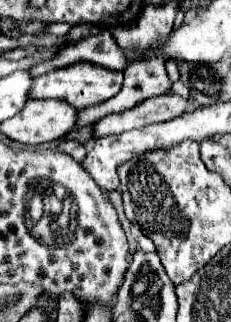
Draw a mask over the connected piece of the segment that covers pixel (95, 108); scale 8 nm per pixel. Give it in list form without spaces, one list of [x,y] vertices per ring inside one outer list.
[[[140,57],[138,61],[134,61],[134,63],[130,63],[126,67],[126,71],[124,71],[124,87],[116,97],[110,97],[110,101],[104,101],[102,105],[92,105],[92,107],[86,107],[86,109],[78,111],[78,123],[74,123],[74,131],[100,121],[100,117],[104,117],[106,113],[120,113],[120,111],[132,109],[134,105],[138,105],[138,103],[142,103],[142,101],[146,101],[150,97],[166,95],[166,93],[170,93],[170,89],[172,89],[172,81],[168,79],[164,59],[162,57],[146,57],[146,61],[144,61],[144,57]]]

